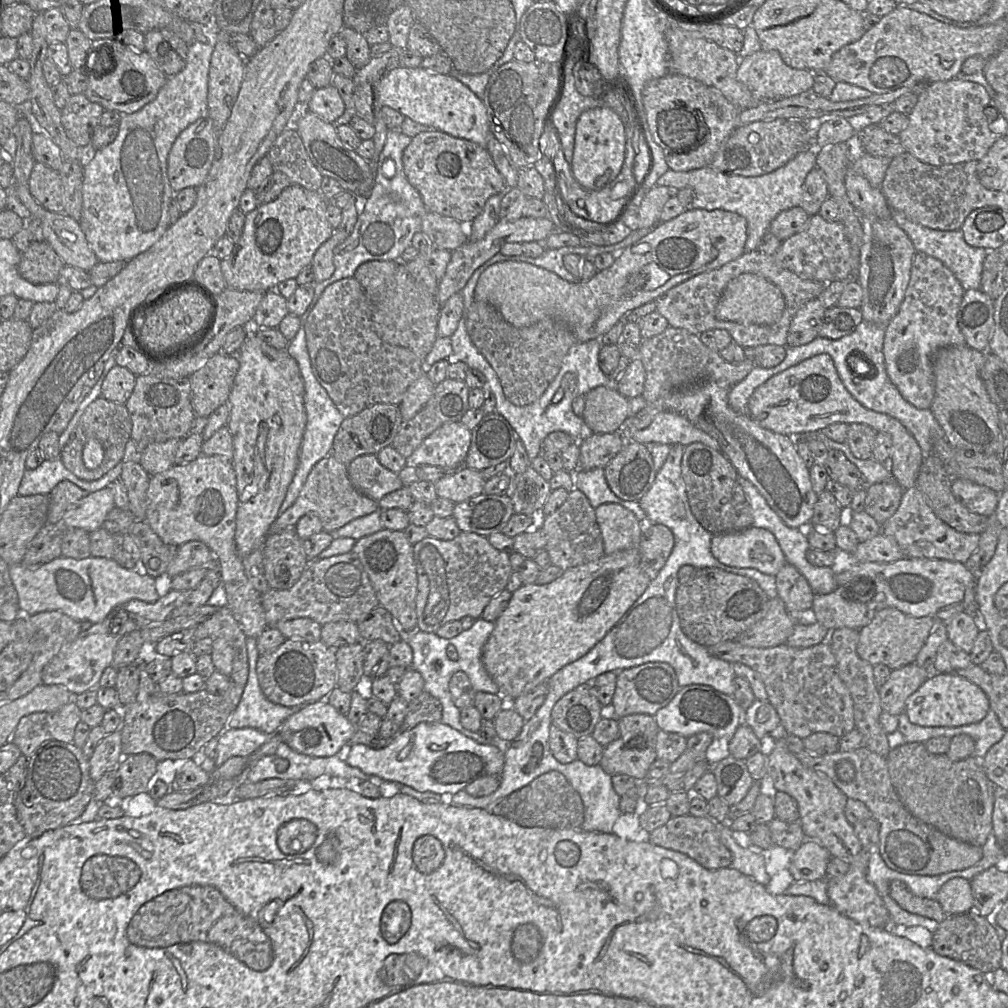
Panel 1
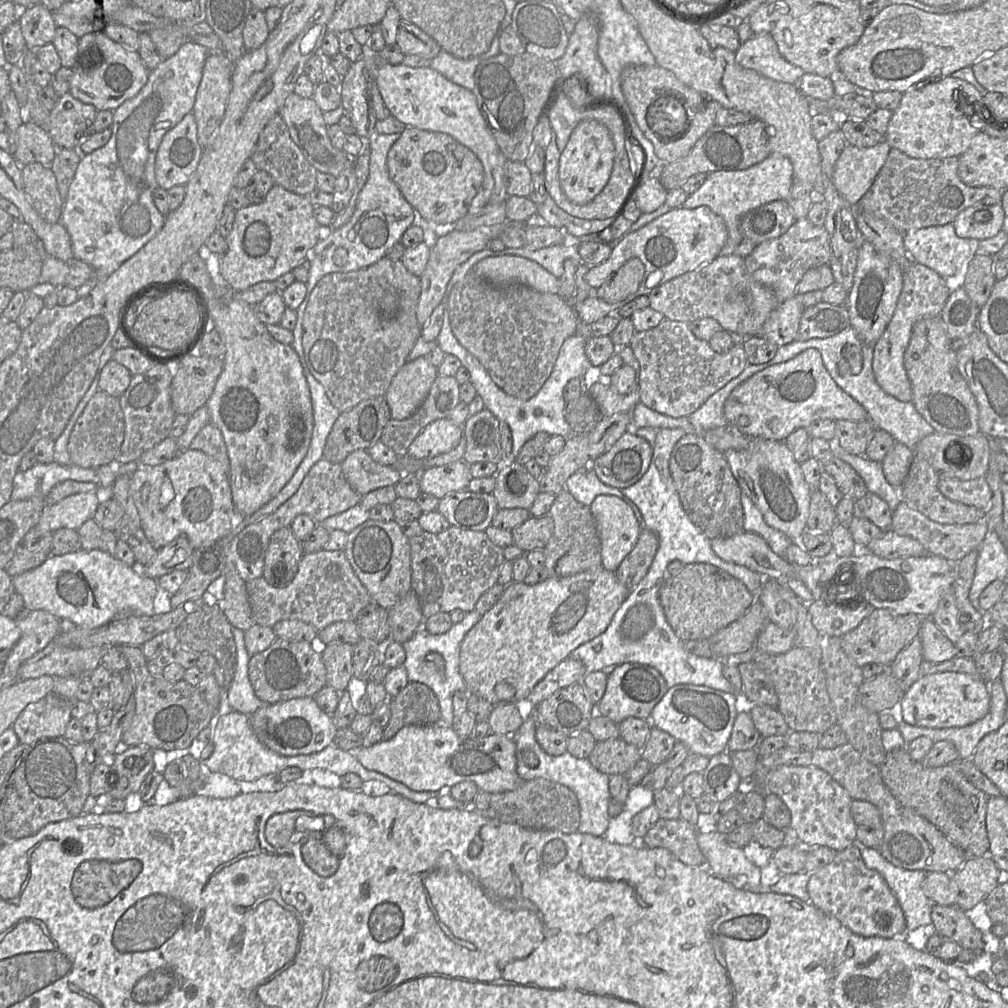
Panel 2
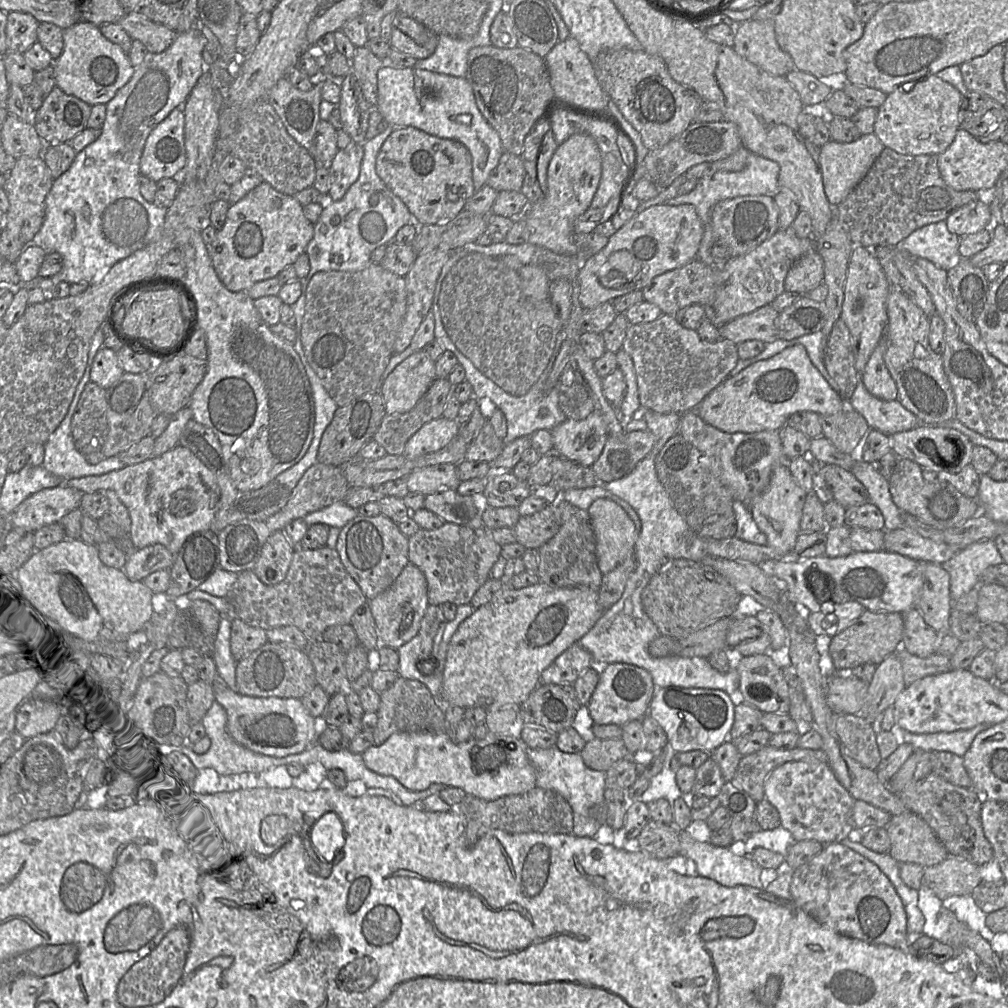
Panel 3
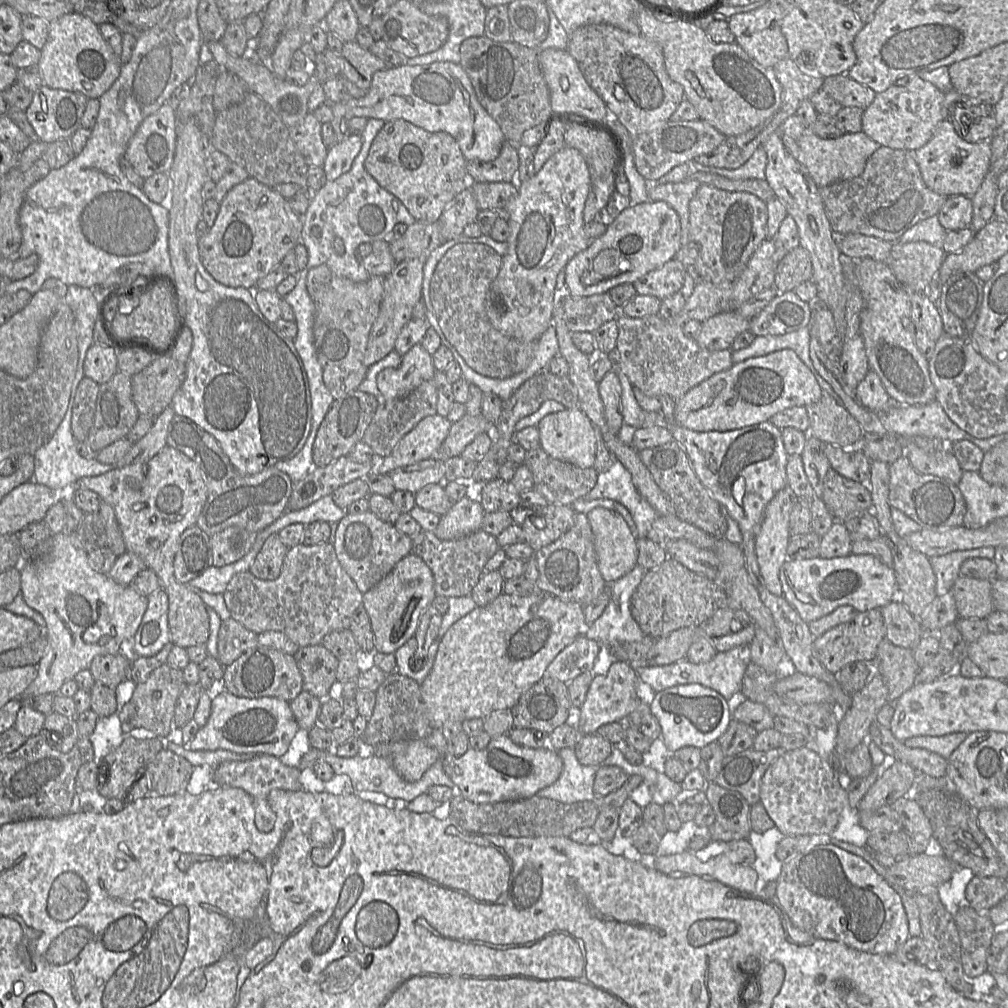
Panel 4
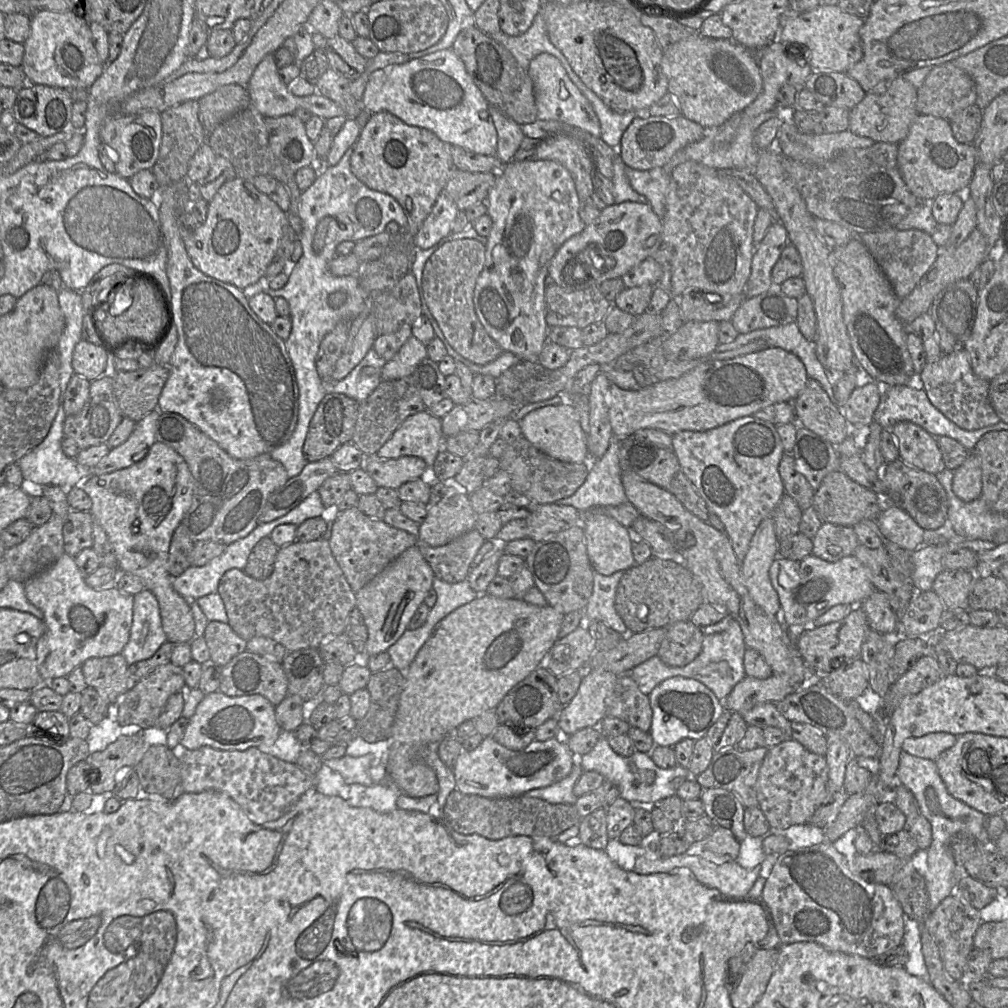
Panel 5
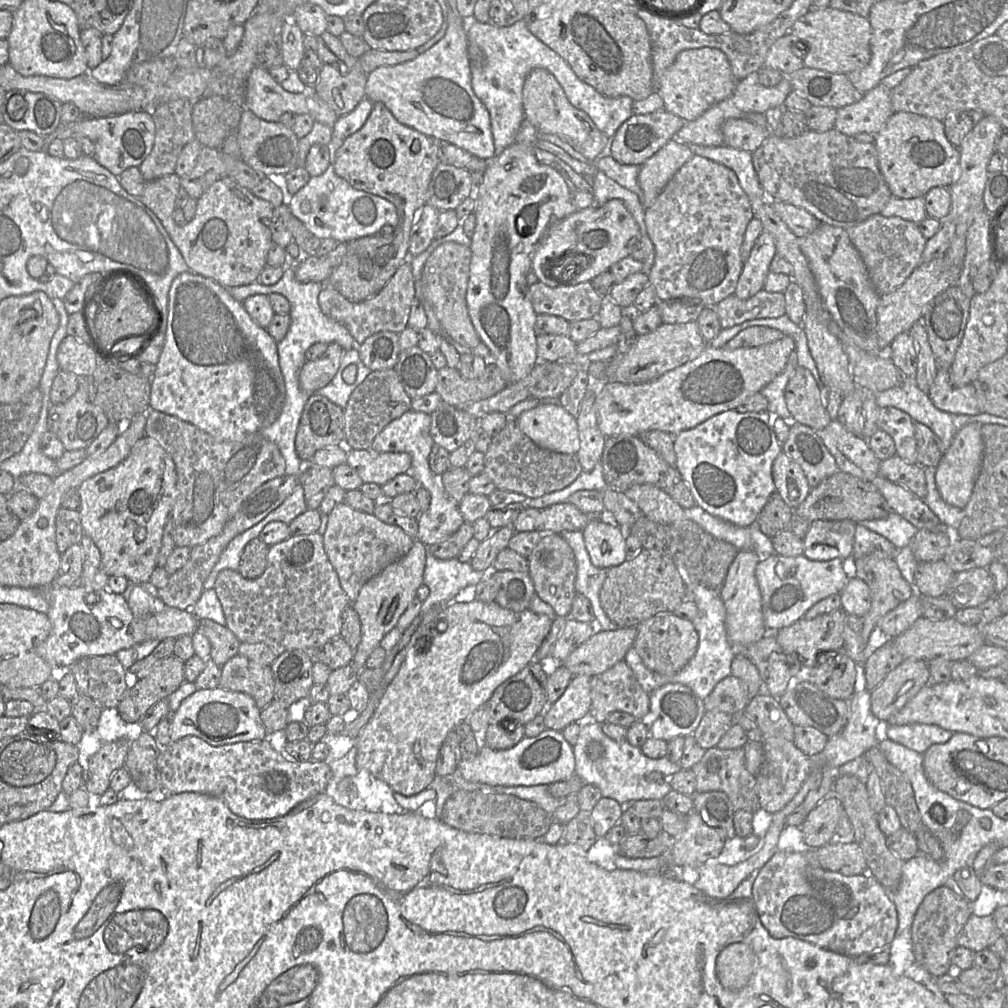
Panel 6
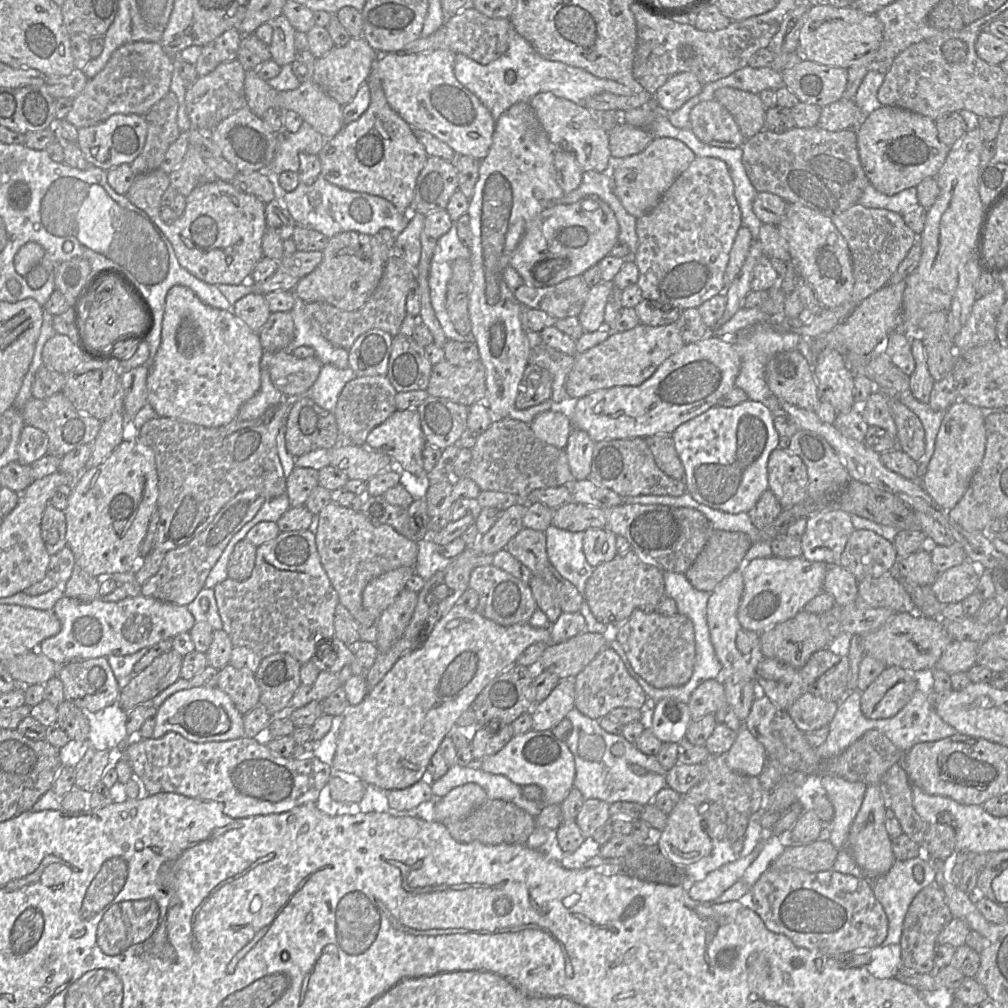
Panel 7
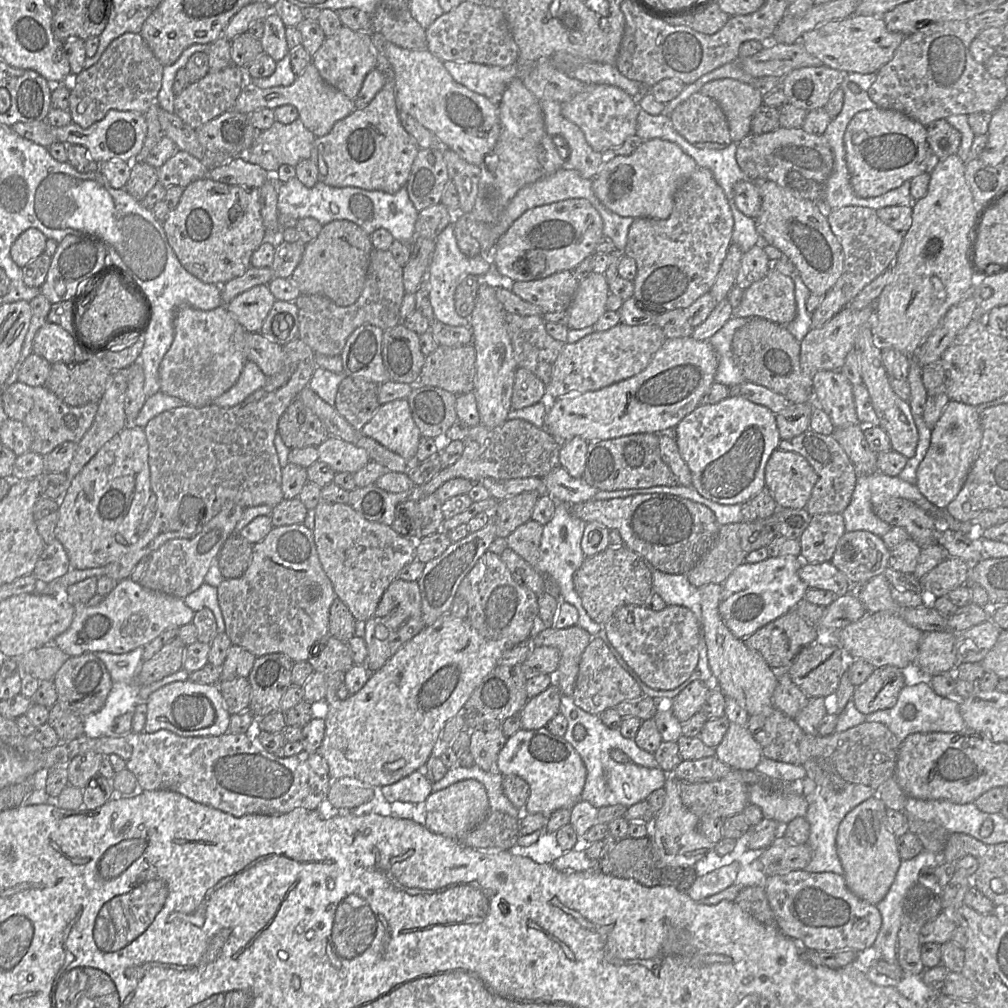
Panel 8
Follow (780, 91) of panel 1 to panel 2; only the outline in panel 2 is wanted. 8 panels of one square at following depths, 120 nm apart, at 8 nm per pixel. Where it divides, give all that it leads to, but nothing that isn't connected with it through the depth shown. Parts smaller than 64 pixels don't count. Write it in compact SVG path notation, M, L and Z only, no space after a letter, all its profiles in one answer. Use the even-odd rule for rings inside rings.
M754 34L740 44L735 59L740 66L778 82L797 84L805 74L803 69L791 64L780 54L770 34Z

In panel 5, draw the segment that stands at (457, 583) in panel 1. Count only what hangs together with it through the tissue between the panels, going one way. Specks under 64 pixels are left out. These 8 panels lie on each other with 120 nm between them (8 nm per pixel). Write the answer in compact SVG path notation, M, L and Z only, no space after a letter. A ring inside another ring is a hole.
M472 529L443 546L432 547L420 541L417 546L435 577L454 584L468 578L473 559L485 541L477 530Z

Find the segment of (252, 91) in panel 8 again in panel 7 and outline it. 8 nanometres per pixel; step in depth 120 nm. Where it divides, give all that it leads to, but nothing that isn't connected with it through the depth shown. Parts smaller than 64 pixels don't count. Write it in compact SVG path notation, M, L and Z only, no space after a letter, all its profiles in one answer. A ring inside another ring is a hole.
M314 81L301 83L295 90L279 91L277 107L294 111L325 139L336 136L344 127L343 107Z

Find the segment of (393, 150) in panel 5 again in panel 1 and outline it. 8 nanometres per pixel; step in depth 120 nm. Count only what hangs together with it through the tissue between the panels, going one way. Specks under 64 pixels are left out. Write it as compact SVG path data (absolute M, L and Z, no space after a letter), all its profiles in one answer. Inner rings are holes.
M439 131L414 136L404 150L402 162L409 183L421 195L426 209L460 223L472 223L491 196L507 190L486 148Z

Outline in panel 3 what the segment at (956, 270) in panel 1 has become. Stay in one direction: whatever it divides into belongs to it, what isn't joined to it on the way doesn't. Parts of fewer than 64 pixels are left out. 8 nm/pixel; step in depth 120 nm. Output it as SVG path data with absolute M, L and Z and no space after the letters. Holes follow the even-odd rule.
M942 220L918 228L895 247L947 270L959 258L959 242L960 237L951 233Z

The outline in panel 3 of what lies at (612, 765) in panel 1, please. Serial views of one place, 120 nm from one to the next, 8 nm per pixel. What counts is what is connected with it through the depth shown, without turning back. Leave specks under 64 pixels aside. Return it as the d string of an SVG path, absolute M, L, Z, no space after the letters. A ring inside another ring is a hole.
M599 739L586 743L580 755L587 767L606 772L614 763L626 758L629 752L622 739Z

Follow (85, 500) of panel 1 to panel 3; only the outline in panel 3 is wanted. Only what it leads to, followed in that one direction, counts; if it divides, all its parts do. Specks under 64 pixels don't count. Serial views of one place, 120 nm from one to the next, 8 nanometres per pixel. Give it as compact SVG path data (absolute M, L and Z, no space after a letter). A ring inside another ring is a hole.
M66 484L32 494L11 513L14 529L35 532L58 523L66 514L79 508L83 494Z

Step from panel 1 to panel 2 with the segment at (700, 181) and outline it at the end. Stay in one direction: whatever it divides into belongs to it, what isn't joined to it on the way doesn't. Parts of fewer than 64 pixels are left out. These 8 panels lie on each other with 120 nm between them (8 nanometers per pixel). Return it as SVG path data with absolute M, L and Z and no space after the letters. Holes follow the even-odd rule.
M772 153L763 161L744 170L720 170L709 173L701 187L689 195L681 208L694 209L709 207L715 214L723 218L728 238L720 252L721 255L734 255L734 249L741 243L741 218L749 211L775 200L787 200L794 183L791 161L780 154Z

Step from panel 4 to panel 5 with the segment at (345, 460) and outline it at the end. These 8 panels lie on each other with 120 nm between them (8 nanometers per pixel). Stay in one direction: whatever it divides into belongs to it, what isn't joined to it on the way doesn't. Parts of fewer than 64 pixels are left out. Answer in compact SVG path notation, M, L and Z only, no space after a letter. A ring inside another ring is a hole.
M330 458L308 462L300 474L289 478L270 495L259 516L259 523L267 523L284 516L317 491L327 478L338 472L341 471Z

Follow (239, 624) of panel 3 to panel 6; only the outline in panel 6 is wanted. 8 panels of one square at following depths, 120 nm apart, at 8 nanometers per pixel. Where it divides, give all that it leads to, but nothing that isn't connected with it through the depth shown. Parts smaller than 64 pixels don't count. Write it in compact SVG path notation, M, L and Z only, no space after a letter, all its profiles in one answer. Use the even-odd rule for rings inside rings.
M199 619L197 631L202 633L209 640L209 659L216 665L221 667L238 654L241 642L226 626L220 625L209 619Z

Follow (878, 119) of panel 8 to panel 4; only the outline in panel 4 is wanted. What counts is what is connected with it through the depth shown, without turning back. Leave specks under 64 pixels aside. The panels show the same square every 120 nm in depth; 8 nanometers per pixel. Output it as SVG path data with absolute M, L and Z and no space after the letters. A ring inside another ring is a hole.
M944 119L936 126L931 139L915 150L915 159L924 183L934 192L972 197L990 171L991 153L989 141L970 143L956 133L949 119Z

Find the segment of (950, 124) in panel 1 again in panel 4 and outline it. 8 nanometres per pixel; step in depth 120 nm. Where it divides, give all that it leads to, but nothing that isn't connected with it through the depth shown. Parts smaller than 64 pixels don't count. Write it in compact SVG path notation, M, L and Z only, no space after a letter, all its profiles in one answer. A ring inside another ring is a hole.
M918 75L906 77L911 78L906 85L893 84L884 92L876 93L873 102L864 109L862 131L882 146L917 150L931 139L938 123L948 119L948 110L944 92Z

